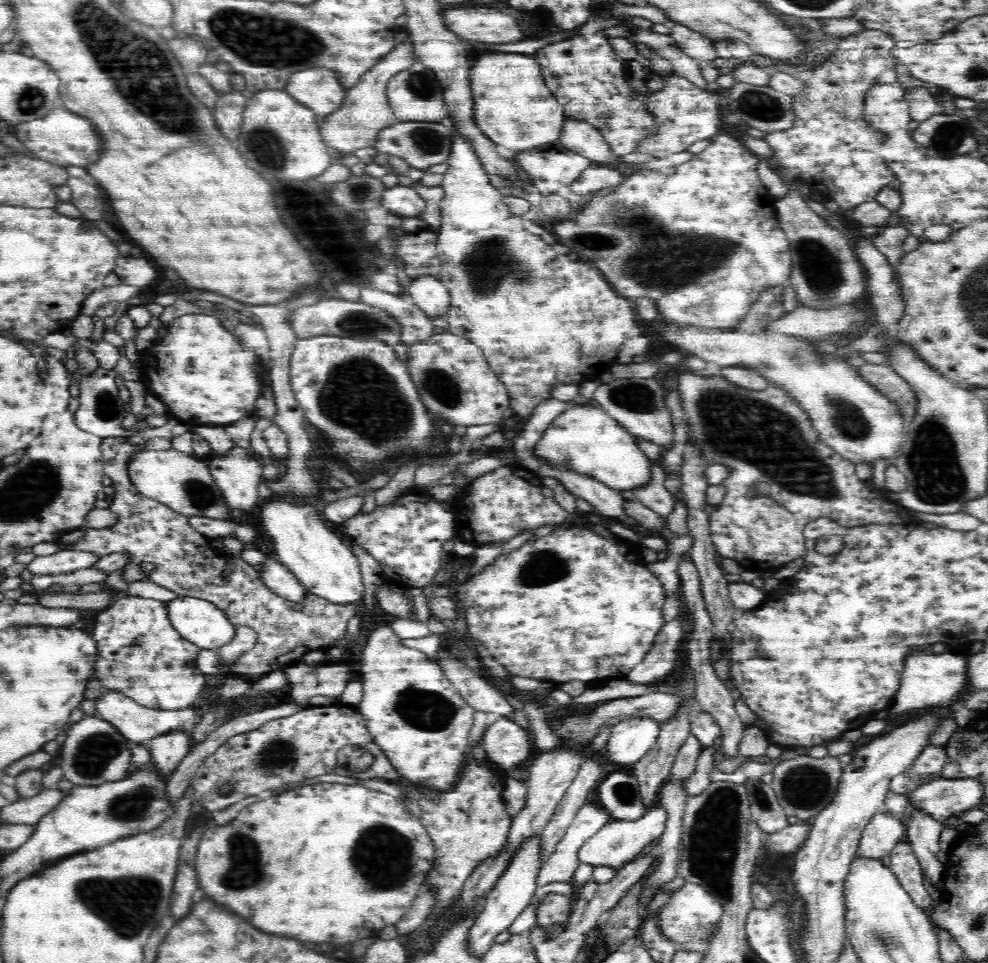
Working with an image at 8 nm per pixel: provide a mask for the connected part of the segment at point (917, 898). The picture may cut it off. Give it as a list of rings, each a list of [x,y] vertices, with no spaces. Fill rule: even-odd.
[[[905,839],[896,844],[888,855],[890,856],[890,870],[894,872],[904,890],[908,892],[910,899],[918,908],[929,911],[930,895],[927,891],[920,861],[916,860],[912,845]]]

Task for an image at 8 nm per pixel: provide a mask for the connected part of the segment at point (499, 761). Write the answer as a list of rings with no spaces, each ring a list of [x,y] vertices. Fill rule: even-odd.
[[[498,717],[485,730],[481,742],[488,761],[502,770],[519,767],[528,761],[533,744],[532,733],[508,717]]]

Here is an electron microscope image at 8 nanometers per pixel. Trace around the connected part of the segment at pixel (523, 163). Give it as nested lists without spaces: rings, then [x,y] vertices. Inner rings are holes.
[[[558,144],[514,153],[513,158],[542,195],[562,192],[592,165],[590,159]]]

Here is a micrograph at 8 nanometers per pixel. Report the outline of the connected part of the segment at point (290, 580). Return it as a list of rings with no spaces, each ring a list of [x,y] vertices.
[[[267,557],[259,575],[268,590],[286,600],[299,603],[308,592],[300,580],[274,558]]]

